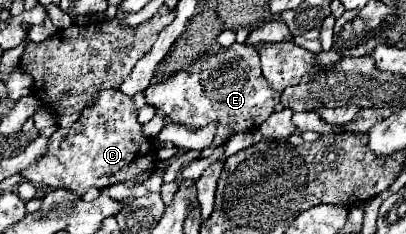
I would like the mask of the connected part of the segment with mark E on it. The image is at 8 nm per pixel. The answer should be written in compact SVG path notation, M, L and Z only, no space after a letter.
M212 43L192 65L188 65L174 77L168 77L154 85L150 83L144 95L150 97L148 101L156 105L162 115L168 115L172 123L184 125L188 129L200 129L210 123L218 123L212 145L200 151L202 159L210 157L212 151L224 145L234 133L258 129L280 103L280 93L270 89L262 77L258 51L240 43L234 43L230 47Z

